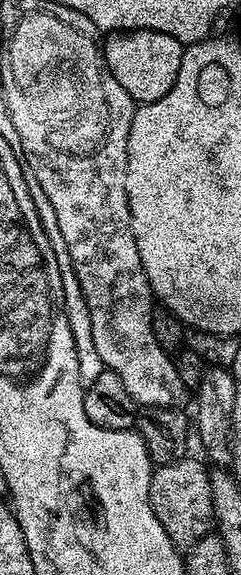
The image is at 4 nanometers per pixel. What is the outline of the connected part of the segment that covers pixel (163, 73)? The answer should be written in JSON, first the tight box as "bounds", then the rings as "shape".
{"bounds":[102,29,185,105],"shape":[[[122,29],[108,33],[102,48],[108,68],[115,74],[115,80],[132,96],[134,103],[142,105],[158,101],[174,86],[185,46],[162,31]]]}

